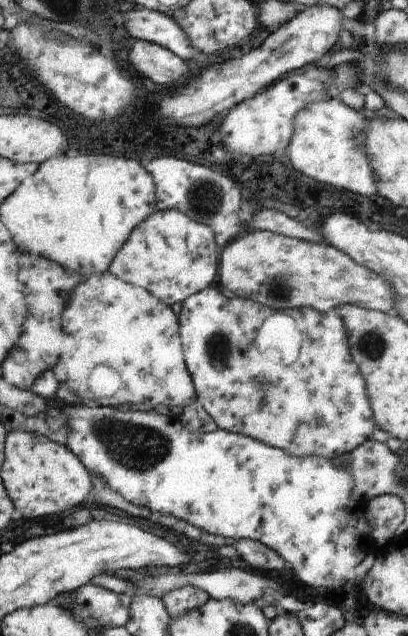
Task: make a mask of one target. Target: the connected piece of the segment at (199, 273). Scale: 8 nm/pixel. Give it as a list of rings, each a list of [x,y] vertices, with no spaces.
[[[181,210],[153,212],[136,228],[110,263],[109,271],[123,281],[138,284],[166,304],[184,302],[194,293],[210,287],[218,272],[216,234],[208,225],[186,216]]]

